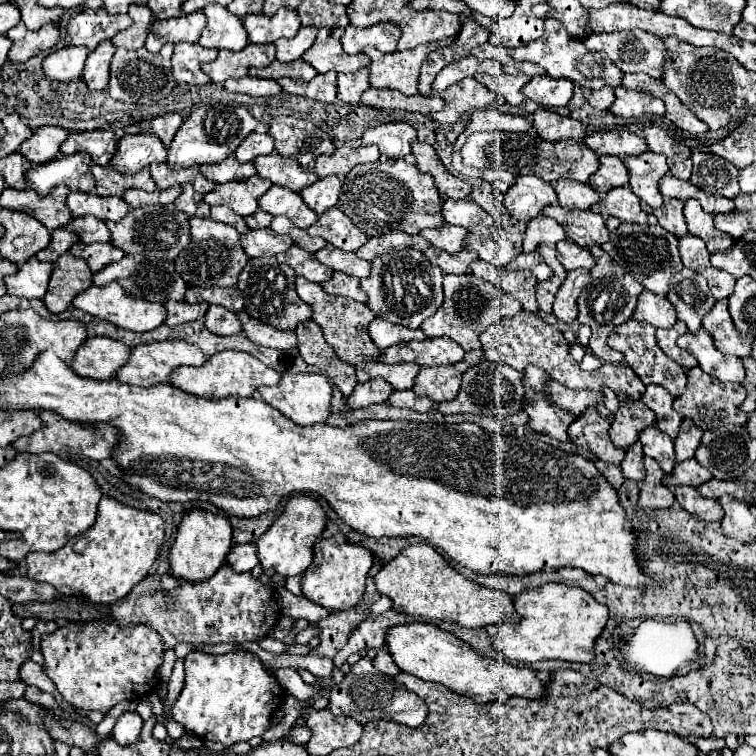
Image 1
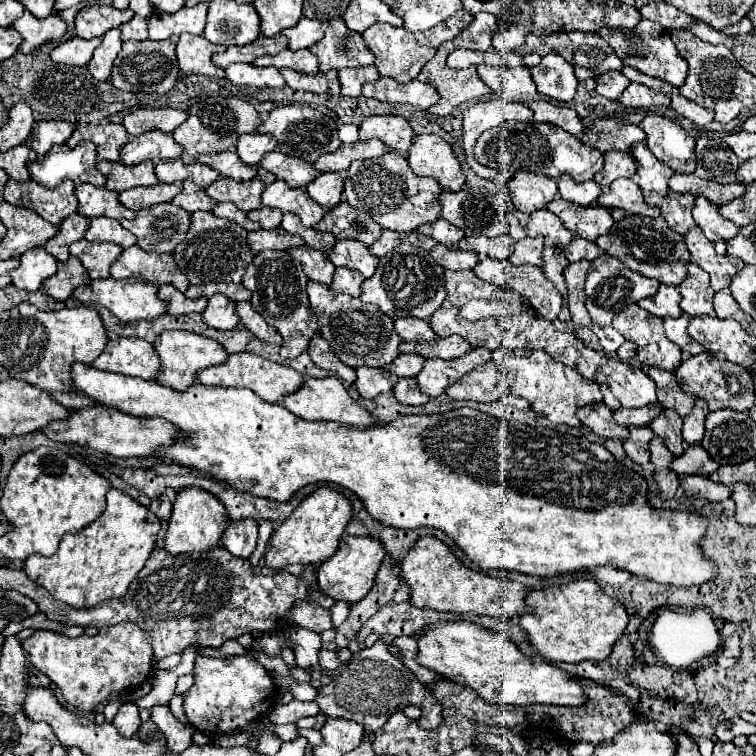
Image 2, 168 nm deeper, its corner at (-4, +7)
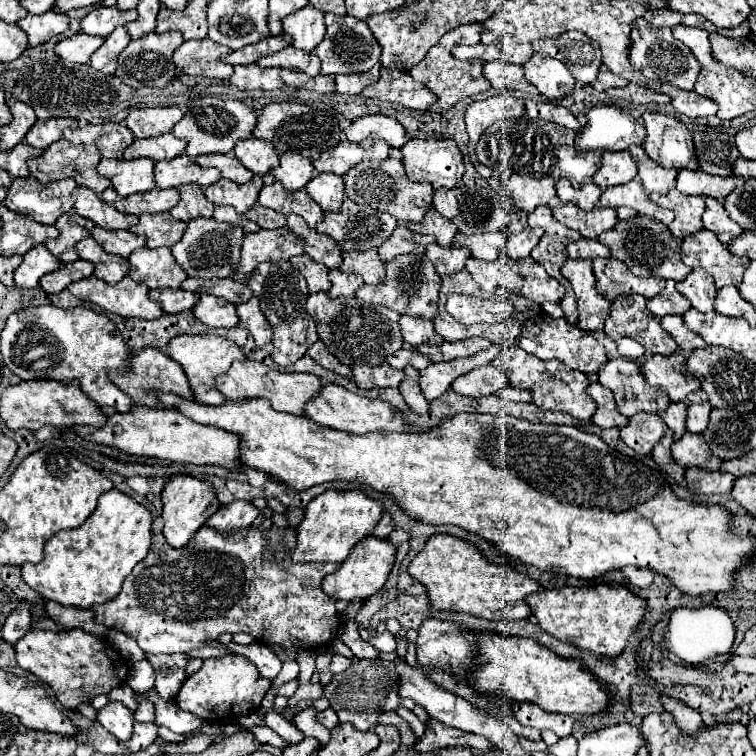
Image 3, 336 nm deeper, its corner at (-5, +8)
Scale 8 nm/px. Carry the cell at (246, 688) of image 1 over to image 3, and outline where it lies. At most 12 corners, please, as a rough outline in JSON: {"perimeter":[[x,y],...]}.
{"perimeter":[[241,655],[205,659],[175,703],[221,721],[259,709],[271,679]]}

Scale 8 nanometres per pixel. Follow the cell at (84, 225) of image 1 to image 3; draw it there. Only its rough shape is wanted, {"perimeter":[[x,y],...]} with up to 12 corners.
{"perimeter":[[93,229],[93,239],[111,255],[129,257],[145,245],[131,231]]}

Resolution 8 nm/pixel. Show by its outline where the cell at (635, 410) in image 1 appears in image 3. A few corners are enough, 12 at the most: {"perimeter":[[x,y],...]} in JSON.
{"perimeter":[[611,359],[599,381],[625,417],[669,407],[631,359]]}

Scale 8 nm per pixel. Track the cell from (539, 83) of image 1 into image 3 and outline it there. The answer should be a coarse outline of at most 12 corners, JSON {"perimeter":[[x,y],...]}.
{"perimeter":[[533,53],[523,67],[547,99],[559,101],[575,87],[569,69]]}

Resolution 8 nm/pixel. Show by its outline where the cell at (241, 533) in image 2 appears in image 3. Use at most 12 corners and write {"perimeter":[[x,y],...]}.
{"perimeter":[[249,501],[221,505],[207,525],[225,535],[249,527],[259,511]]}

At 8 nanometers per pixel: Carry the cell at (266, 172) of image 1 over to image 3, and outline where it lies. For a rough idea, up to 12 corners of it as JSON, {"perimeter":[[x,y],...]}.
{"perimeter":[[285,153],[271,175],[287,191],[303,189],[315,167],[299,153]]}

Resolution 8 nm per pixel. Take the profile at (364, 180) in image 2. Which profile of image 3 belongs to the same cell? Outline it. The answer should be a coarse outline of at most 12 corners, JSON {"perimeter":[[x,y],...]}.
{"perimeter":[[399,159],[361,161],[345,193],[401,223],[419,223],[433,187],[411,183]]}

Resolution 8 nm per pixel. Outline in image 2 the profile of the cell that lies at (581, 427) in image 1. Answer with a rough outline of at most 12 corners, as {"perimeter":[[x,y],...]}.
{"perimeter":[[606,404],[584,406],[578,420],[602,438],[620,438],[626,428]]}

